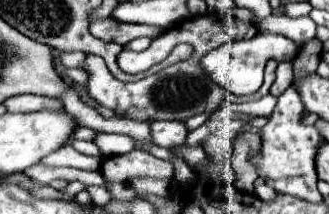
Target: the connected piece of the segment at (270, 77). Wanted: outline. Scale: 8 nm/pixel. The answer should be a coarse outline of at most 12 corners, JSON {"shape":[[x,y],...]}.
{"shape":[[269,60],[264,70],[263,86],[253,94],[259,99],[269,92],[275,80],[278,62]]}

